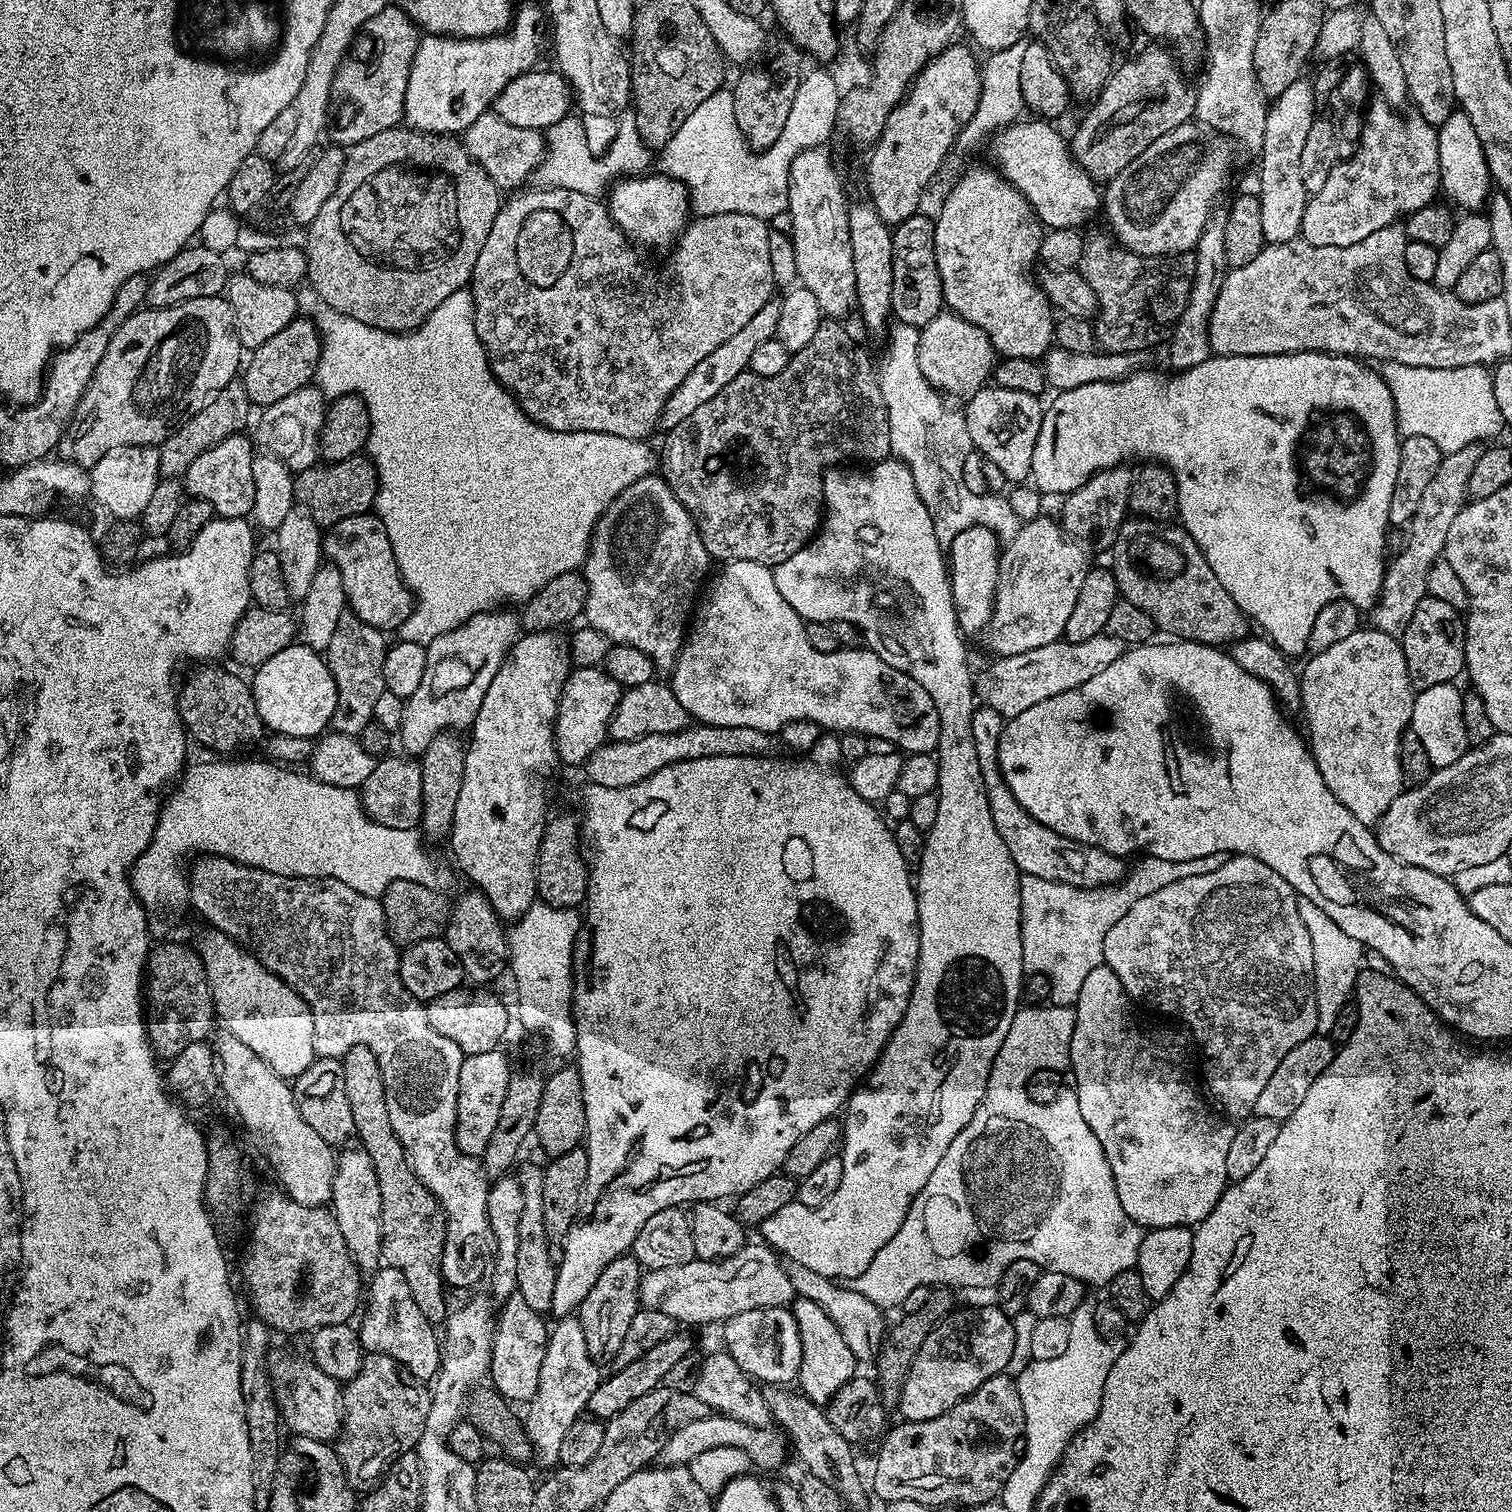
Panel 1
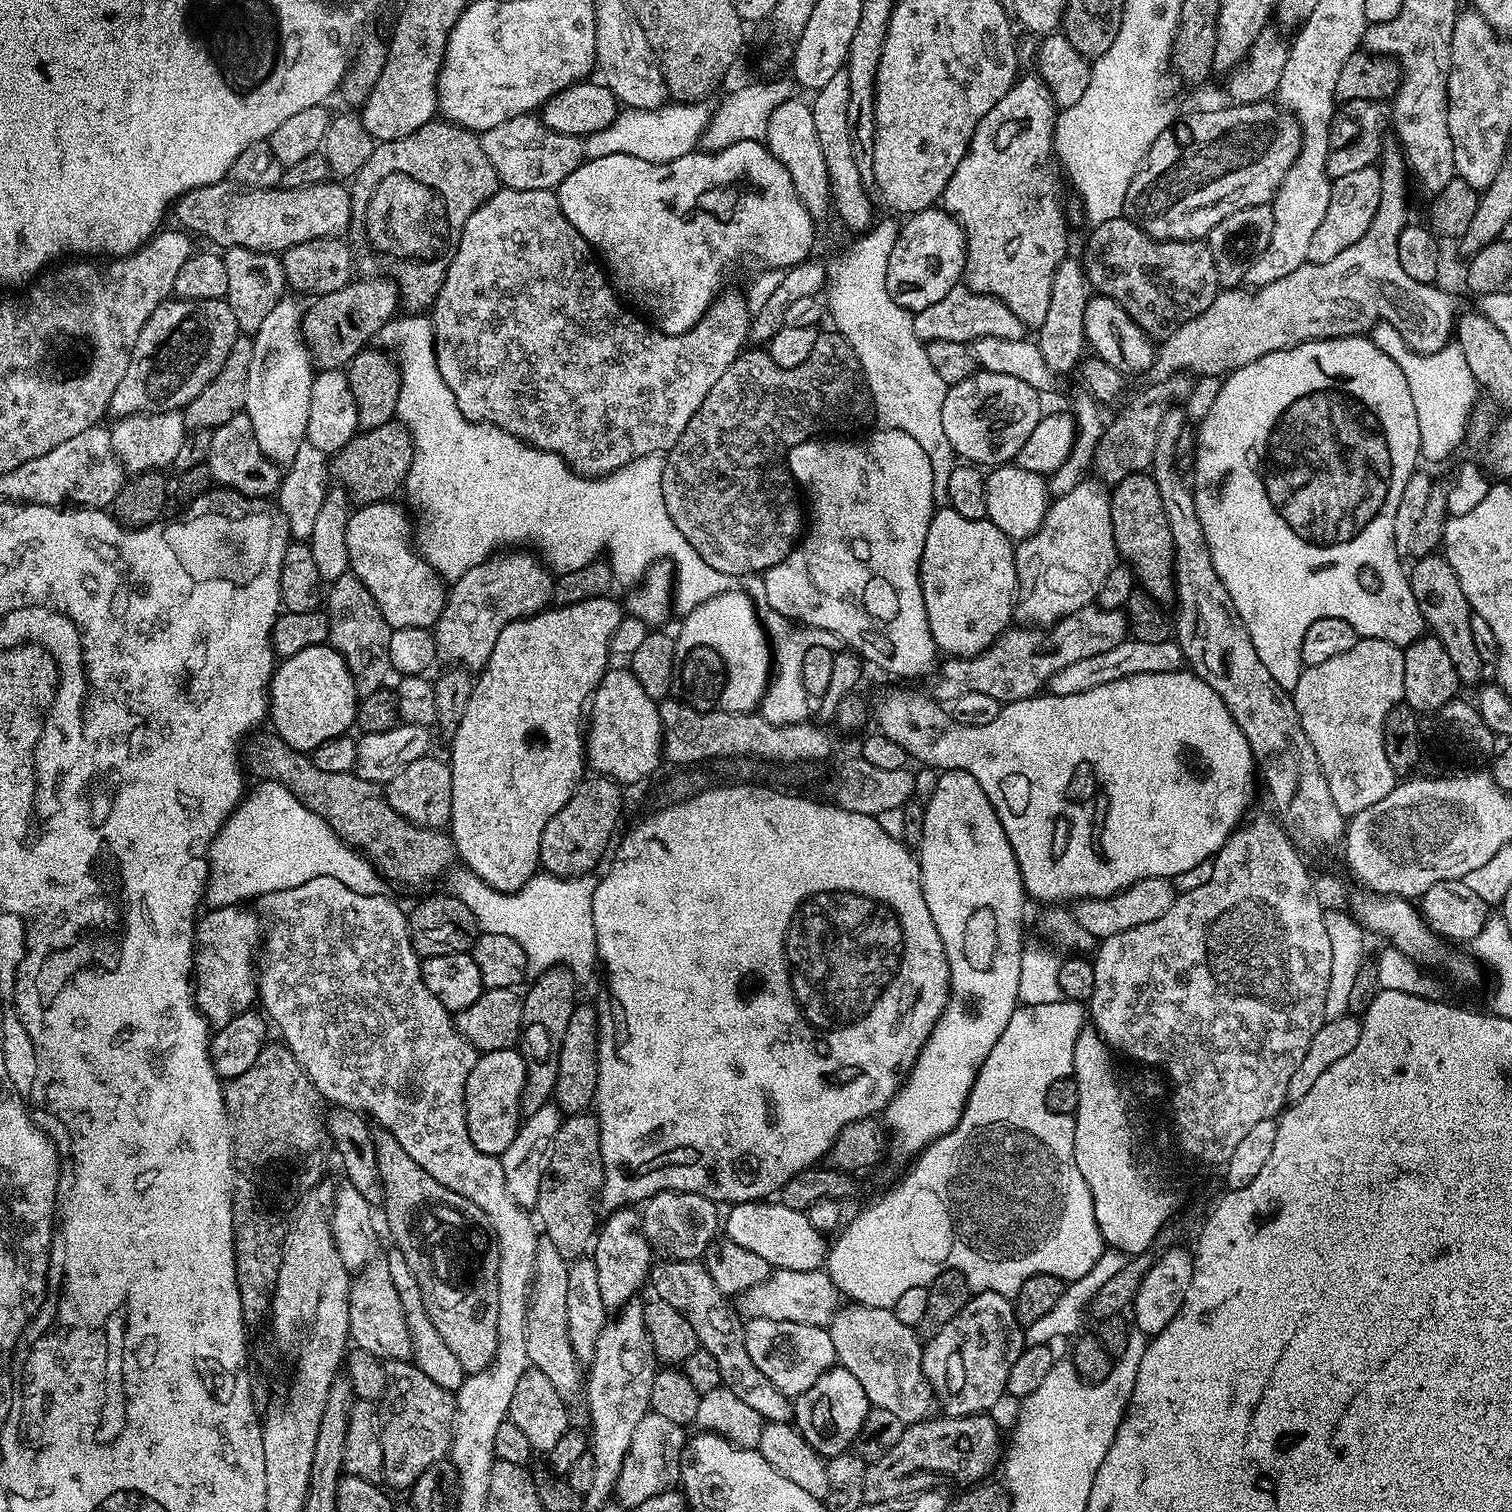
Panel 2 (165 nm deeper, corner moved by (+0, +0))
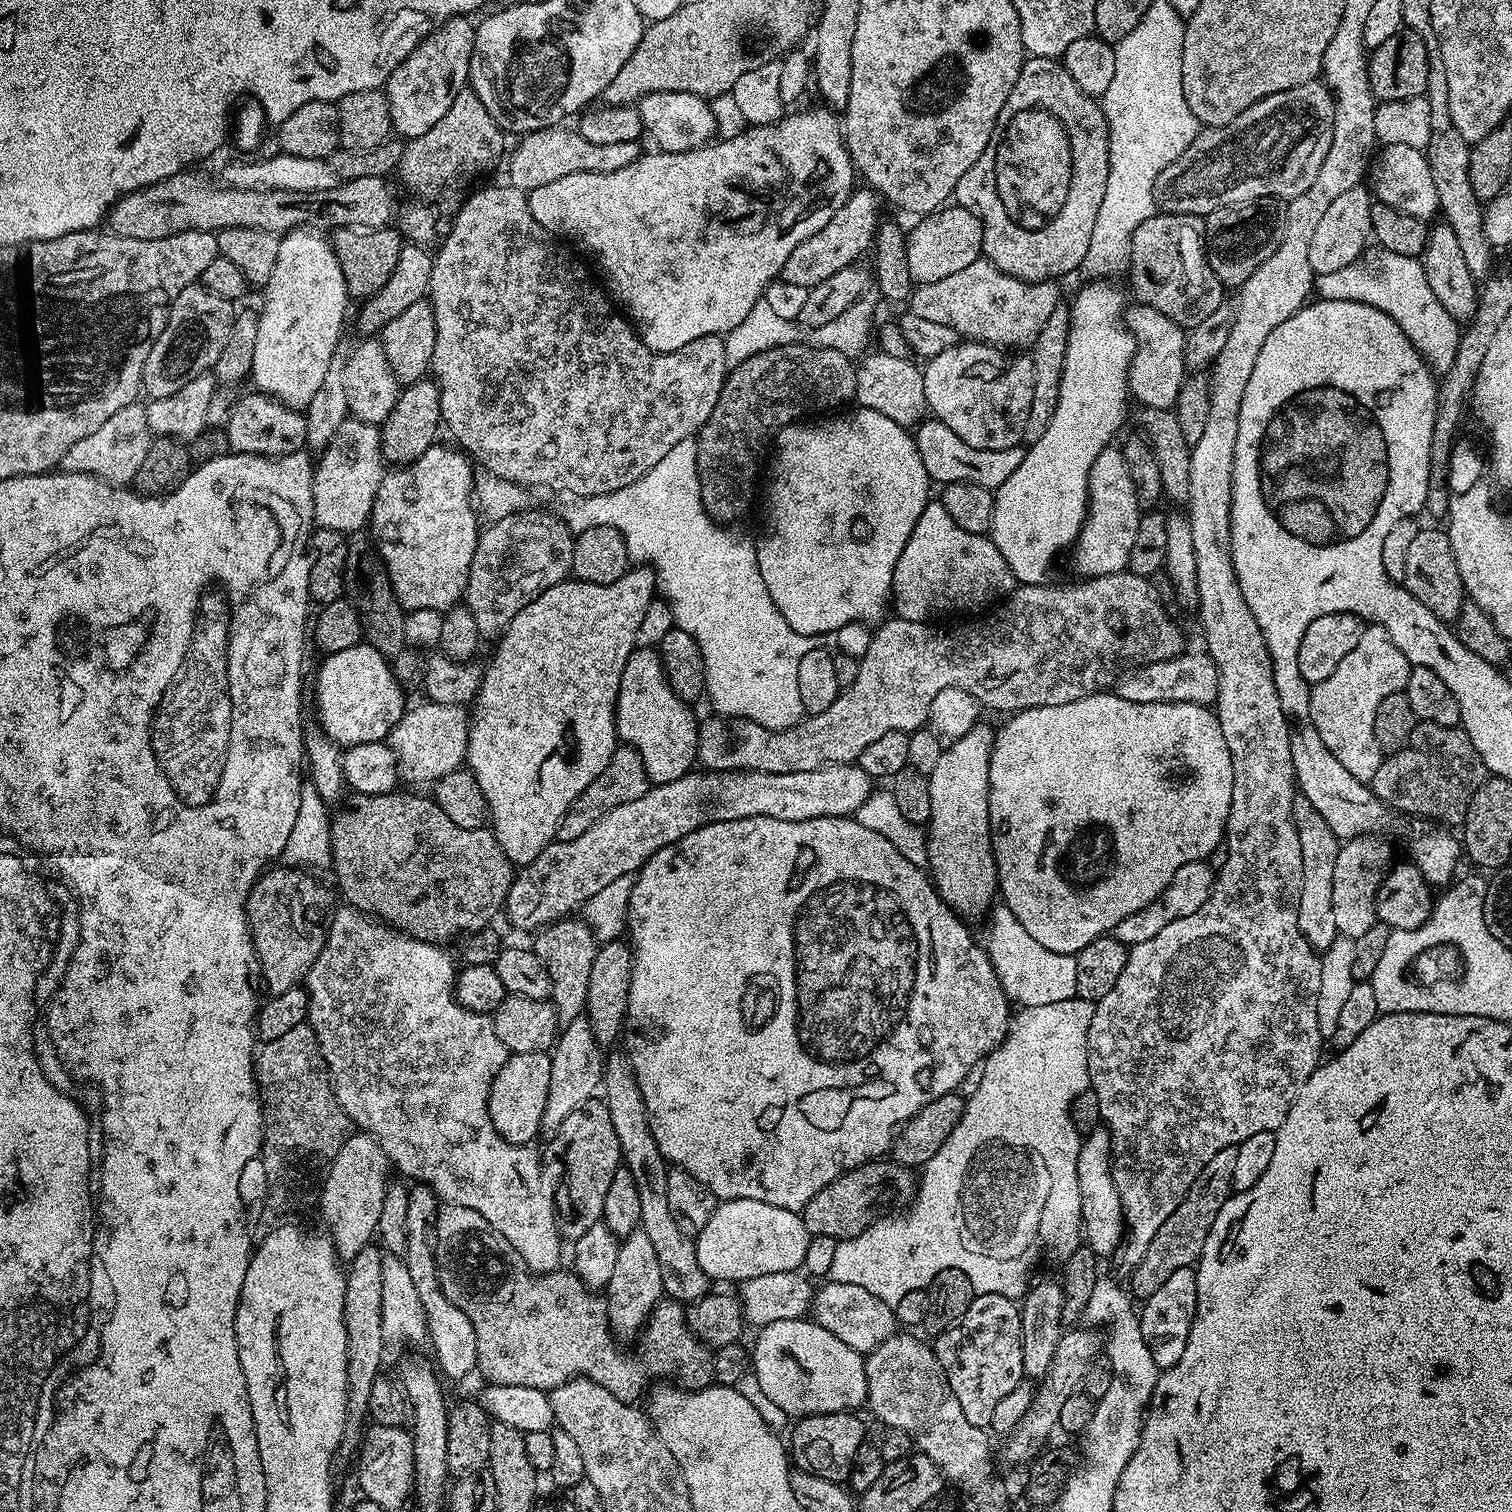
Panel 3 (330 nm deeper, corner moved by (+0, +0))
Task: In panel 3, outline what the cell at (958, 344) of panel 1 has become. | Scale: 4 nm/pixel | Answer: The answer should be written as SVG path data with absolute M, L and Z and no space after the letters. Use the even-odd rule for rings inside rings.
M981 258L970 262L970 266L940 279L939 282L919 285L911 295L910 312L911 315L926 318L930 322L942 322L942 326L950 326L963 337L976 342L983 341L985 344L999 346L1005 350L1028 350L1041 333L1042 326L1049 321L1050 314L1062 304L1056 286L1050 280L1019 280Z

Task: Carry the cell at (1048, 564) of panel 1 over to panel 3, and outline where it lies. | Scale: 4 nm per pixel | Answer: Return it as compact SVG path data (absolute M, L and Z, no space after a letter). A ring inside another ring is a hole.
M1109 446L1094 458L1088 479L1088 513L1076 543L1070 549L1076 563L1077 577L1091 578L1125 571L1130 562L1130 550L1138 534L1142 505L1130 478L1130 466L1119 447Z

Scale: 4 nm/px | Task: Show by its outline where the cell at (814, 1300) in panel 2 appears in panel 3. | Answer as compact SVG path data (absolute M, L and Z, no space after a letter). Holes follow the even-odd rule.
M827 1282L815 1289L812 1297L810 1316L815 1323L821 1324L834 1338L842 1338L846 1346L856 1352L867 1354L882 1346L886 1338L890 1338L898 1328L898 1321L893 1305L882 1302L882 1298L874 1298L870 1290L862 1290L862 1286L850 1286L850 1282Z

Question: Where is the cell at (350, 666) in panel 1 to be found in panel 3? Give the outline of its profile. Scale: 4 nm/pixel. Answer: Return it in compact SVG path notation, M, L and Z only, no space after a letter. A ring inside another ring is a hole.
M356 534L348 540L348 557L344 571L344 591L355 601L356 609L360 612L360 627L363 639L374 650L389 658L396 656L406 646L404 643L405 609L401 608L392 593L392 583L384 569L379 555L374 551L374 544L367 535Z

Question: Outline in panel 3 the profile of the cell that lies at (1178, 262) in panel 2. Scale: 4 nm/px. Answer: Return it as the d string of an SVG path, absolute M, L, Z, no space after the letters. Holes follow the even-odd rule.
M1160 212L1146 218L1132 232L1126 276L1132 279L1132 292L1139 303L1166 314L1170 322L1185 330L1198 326L1226 300L1224 285L1208 265L1199 216Z

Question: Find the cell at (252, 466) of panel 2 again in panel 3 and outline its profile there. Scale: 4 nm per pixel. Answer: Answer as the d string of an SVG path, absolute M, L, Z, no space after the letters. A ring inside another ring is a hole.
M259 390L241 395L233 406L233 413L226 427L228 447L232 452L251 456L289 456L307 445L304 412L278 404Z

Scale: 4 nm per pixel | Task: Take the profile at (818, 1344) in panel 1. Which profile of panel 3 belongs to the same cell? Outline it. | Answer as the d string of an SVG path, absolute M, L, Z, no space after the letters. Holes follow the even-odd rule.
M850 1411L799 1417L790 1428L791 1463L799 1471L809 1472L818 1478L837 1482L847 1481L854 1454L858 1454L858 1446L866 1438L864 1424L856 1416L859 1415L855 1411Z

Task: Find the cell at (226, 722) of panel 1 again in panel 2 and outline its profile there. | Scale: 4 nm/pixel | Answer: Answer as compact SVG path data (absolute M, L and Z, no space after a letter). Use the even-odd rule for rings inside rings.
M271 731L263 732L247 741L242 756L247 771L251 775L253 772L257 781L276 780L286 786L302 806L318 814L345 842L363 852L385 881L420 888L440 875L441 879L453 867L457 859L456 844L447 831L419 828L390 806L381 785L356 775L355 771L333 774L322 770L314 766L309 753L294 750Z

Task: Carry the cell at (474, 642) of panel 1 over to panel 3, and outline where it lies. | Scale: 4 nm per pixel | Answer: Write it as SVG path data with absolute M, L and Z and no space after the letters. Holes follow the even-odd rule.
M521 510L506 518L493 520L481 531L463 603L468 605L481 637L499 637L508 623L538 594L569 579L572 571L574 533L559 515Z

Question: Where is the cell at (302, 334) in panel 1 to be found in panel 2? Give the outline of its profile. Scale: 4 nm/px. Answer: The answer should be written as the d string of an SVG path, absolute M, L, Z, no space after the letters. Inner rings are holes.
M374 276L371 278L356 278L353 279L351 284L347 284L346 286L342 286L342 290L334 290L330 294L326 294L325 296L317 296L315 299L311 301L313 304L309 306L307 305L306 311L303 313L301 322L300 322L300 331L304 333L304 342L308 346L309 352L312 354L312 359L314 361L315 367L317 369L323 370L325 368L338 368L343 369L351 360L357 356L364 348L369 347L370 341L378 335L381 330L384 329L385 325L389 323L391 319L393 319L397 315L397 308L399 311L400 308L400 299L399 299L399 288L392 280L387 279L382 276Z

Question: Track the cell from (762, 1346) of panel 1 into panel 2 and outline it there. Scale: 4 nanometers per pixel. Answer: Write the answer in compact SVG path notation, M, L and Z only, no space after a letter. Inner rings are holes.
M750 1320L747 1321L746 1331L746 1350L754 1366L758 1366L758 1370L762 1370L762 1374L766 1374L766 1378L770 1378L774 1386L778 1386L783 1396L801 1396L836 1364L834 1342L830 1342L830 1334L826 1330L802 1326L798 1322Z

